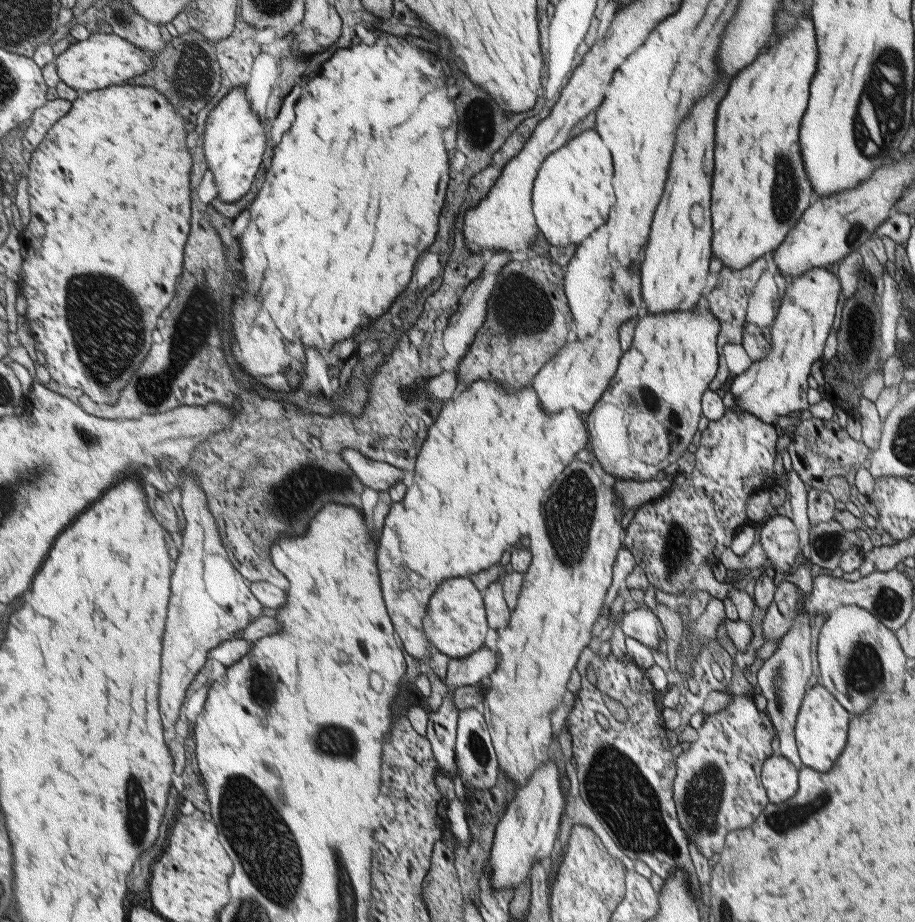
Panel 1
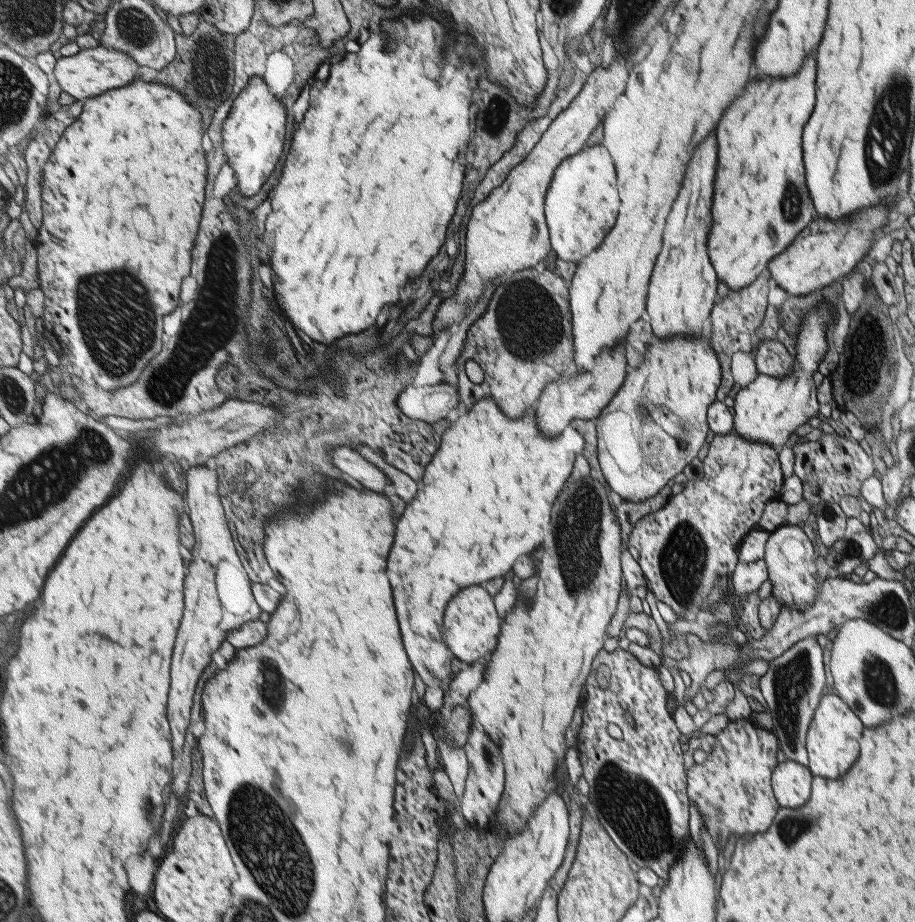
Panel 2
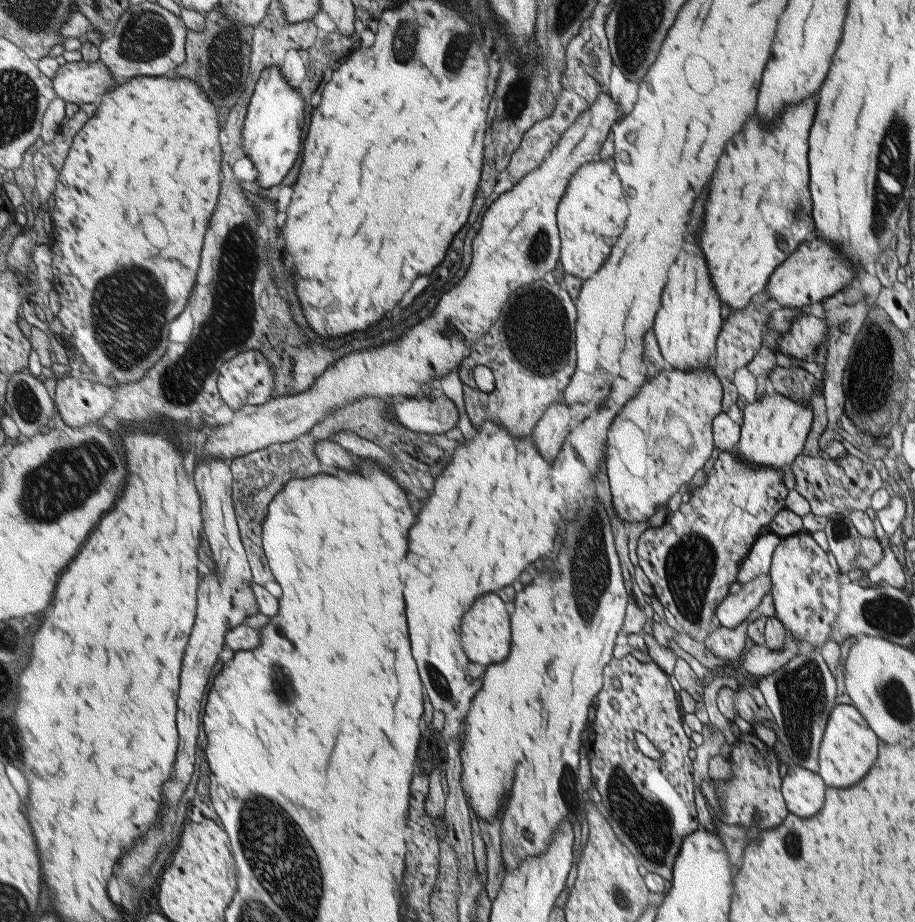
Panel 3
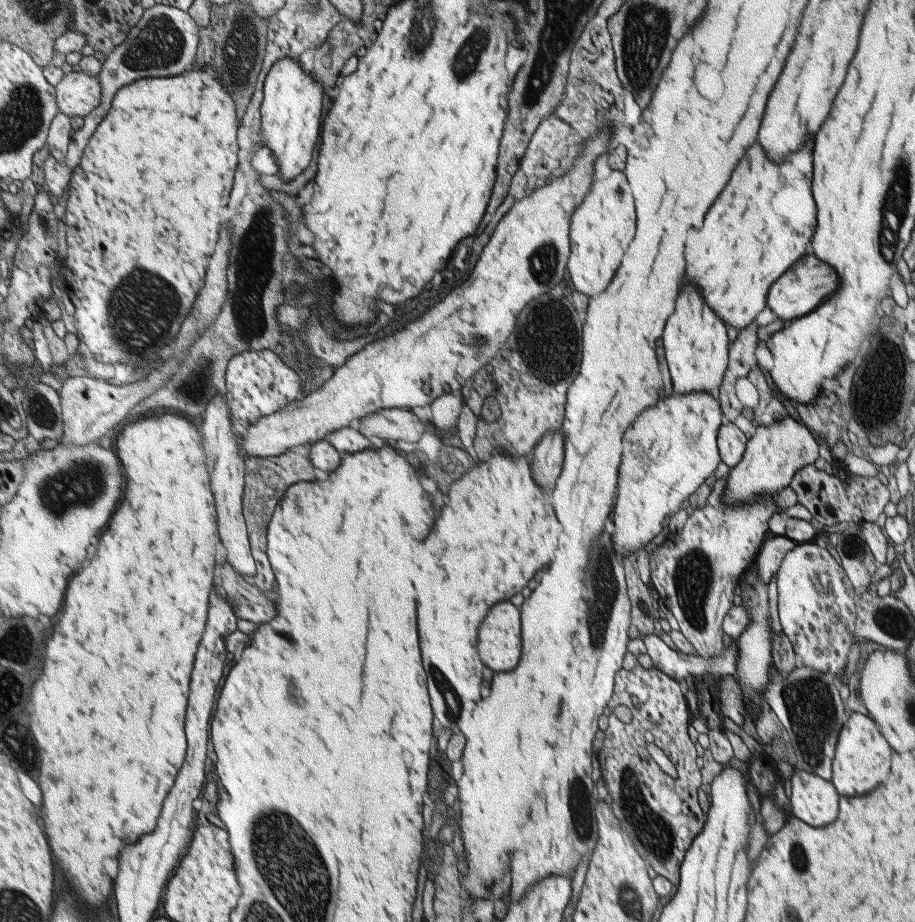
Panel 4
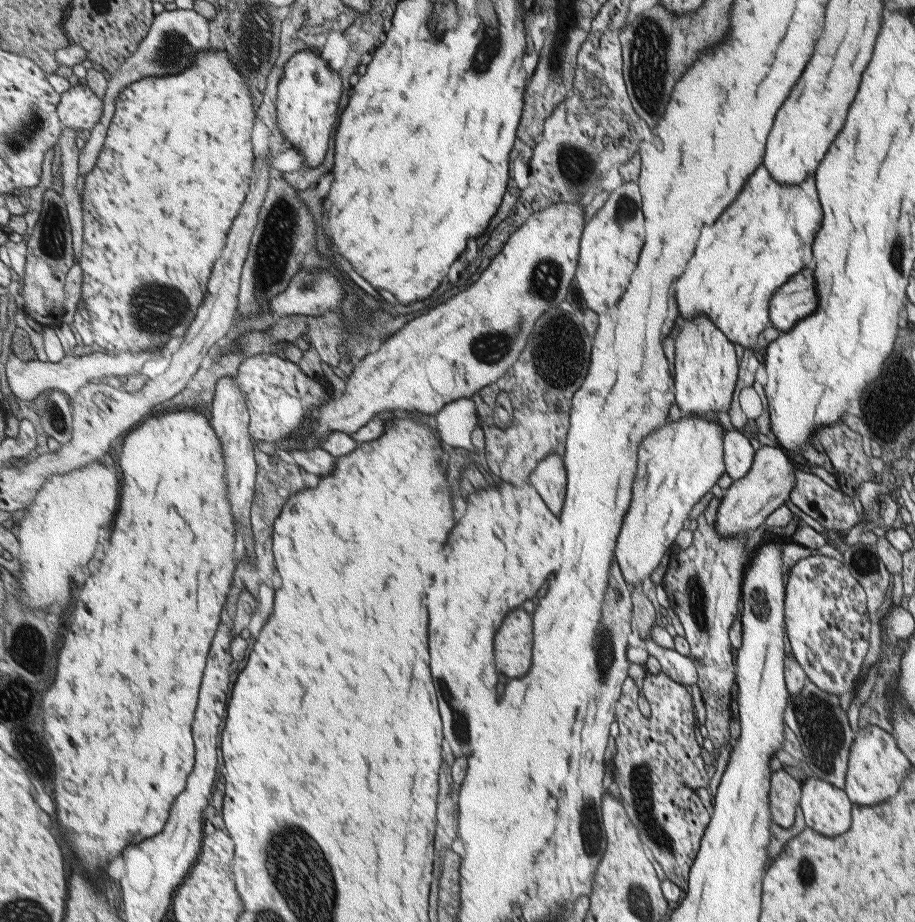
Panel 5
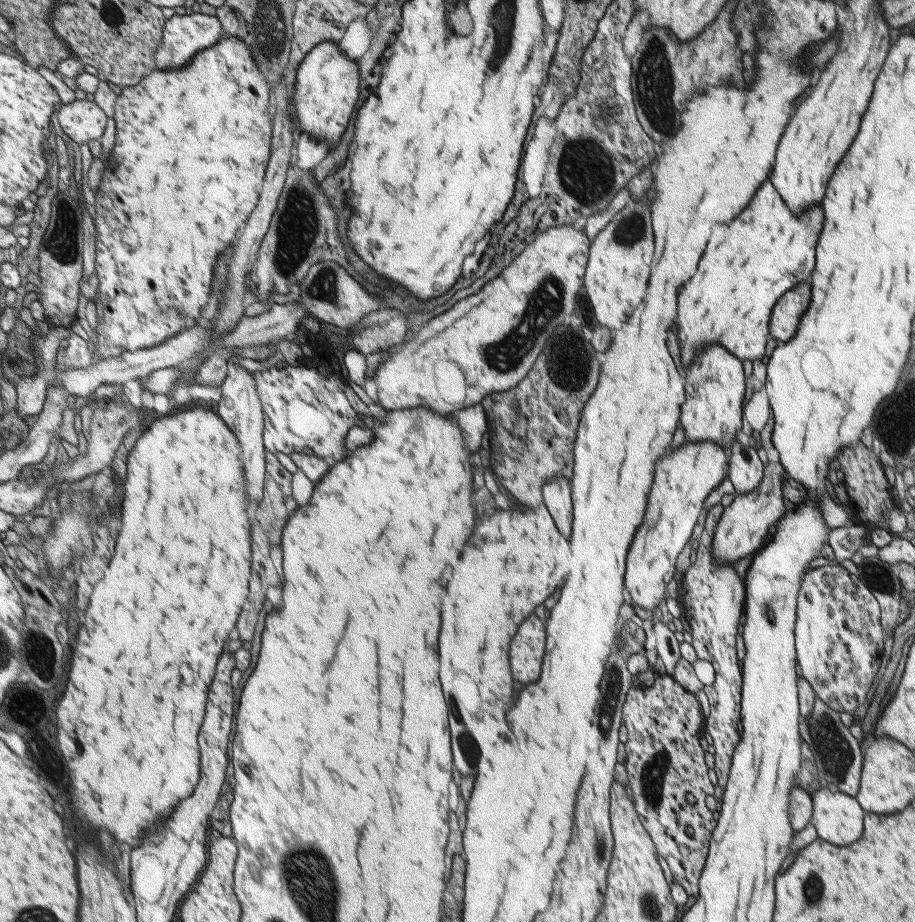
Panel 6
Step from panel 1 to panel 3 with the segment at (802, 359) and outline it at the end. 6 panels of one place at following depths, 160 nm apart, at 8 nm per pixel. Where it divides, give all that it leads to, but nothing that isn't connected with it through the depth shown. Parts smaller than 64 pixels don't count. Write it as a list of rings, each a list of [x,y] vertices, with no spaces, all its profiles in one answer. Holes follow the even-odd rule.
[[[778,392],[773,395],[762,394],[753,402],[747,402],[743,410],[743,424],[734,452],[750,466],[783,468],[801,454],[807,432],[811,426],[811,406],[793,402]]]

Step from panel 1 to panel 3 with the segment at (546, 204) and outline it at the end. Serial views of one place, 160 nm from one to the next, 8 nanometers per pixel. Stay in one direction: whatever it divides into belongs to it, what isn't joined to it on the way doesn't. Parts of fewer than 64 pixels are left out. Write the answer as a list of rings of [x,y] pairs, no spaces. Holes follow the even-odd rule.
[[[594,160],[581,165],[569,179],[565,194],[558,202],[555,218],[561,238],[559,260],[564,272],[577,276],[582,281],[596,274],[600,266],[620,238],[627,218],[627,204],[623,199],[623,188],[614,172],[614,161]]]

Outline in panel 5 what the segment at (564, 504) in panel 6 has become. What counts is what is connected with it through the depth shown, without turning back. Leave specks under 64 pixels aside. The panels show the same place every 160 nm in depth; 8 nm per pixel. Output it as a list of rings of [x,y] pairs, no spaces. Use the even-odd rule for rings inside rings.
[[[548,454],[540,460],[529,473],[528,484],[537,491],[553,516],[559,519],[566,491],[566,472],[562,457],[558,454]]]

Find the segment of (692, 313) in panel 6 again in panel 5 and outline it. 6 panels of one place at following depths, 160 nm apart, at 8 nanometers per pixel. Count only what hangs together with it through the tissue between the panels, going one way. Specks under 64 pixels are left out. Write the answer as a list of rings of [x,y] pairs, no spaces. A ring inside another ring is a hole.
[[[763,164],[753,172],[753,182],[749,182],[749,190],[737,198],[737,206],[733,206],[733,210],[729,210],[721,222],[702,226],[693,255],[674,287],[680,318],[687,320],[698,315],[706,316],[723,331],[729,342],[739,344],[742,348],[753,348],[757,335],[767,327],[771,295],[788,281],[789,276],[811,265],[812,242],[823,221],[813,174],[799,184],[780,184]]]

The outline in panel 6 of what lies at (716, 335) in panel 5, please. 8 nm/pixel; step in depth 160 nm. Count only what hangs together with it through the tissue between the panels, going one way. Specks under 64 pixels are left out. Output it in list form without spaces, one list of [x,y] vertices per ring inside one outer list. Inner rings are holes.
[[[708,344],[700,352],[695,352],[690,365],[685,368],[685,402],[680,406],[679,424],[686,442],[708,440],[729,448],[741,428],[741,406],[745,380],[741,361],[718,344]]]

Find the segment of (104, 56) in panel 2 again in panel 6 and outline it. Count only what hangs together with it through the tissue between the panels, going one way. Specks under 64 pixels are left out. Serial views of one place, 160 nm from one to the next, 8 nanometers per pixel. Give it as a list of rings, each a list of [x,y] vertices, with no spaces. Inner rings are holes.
[[[76,100],[62,105],[57,117],[64,133],[79,145],[101,140],[108,128],[107,113],[95,100]]]

